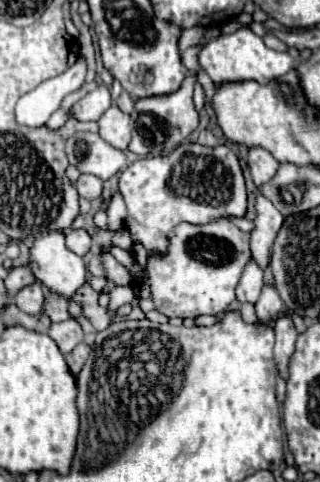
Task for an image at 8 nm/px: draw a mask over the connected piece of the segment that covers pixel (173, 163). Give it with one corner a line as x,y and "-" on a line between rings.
188,143
162,157
144,157
134,161
120,175
120,193
128,215
126,229
134,241
144,243
148,251
166,251
168,233
182,221
206,225
220,217
244,217
246,187
238,157
226,147
204,147

